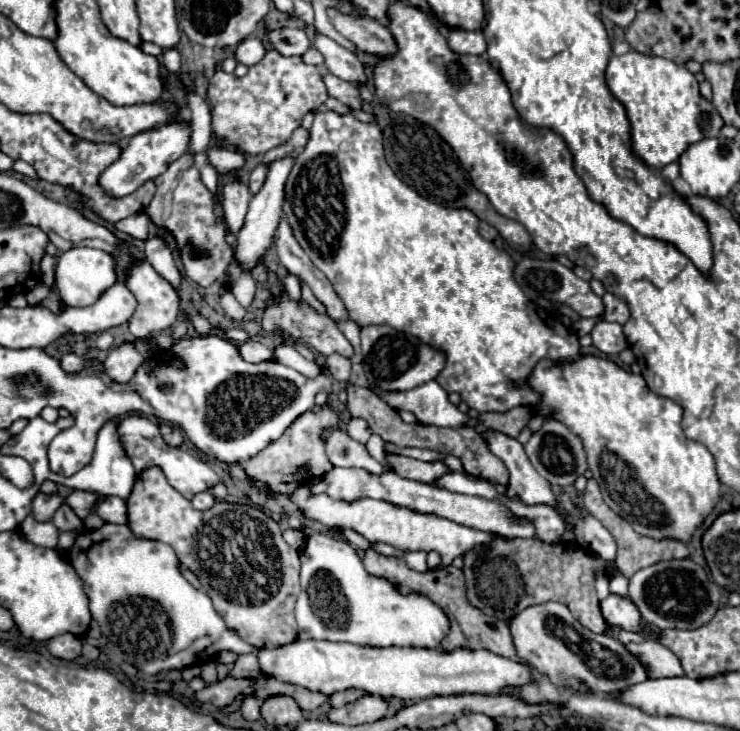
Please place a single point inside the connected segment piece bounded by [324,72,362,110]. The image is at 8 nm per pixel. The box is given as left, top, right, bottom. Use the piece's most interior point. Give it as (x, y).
(344, 91)

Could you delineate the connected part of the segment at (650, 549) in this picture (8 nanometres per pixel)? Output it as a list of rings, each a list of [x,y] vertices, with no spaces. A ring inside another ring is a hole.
[[[588,480],[588,486],[584,490],[584,506],[590,514],[594,514],[594,518],[598,518],[608,530],[610,534],[614,536],[616,544],[618,544],[618,556],[616,556],[616,568],[626,576],[630,578],[634,572],[638,572],[640,568],[646,568],[646,566],[652,566],[654,562],[662,562],[662,560],[674,560],[674,558],[686,558],[688,556],[688,548],[684,542],[680,540],[674,540],[674,538],[662,538],[662,540],[656,540],[656,538],[644,538],[642,534],[636,534],[632,530],[632,526],[628,526],[628,522],[624,522],[624,518],[620,518],[614,510],[608,508],[608,504],[602,500],[602,492],[600,492],[600,486],[594,482],[594,480]]]

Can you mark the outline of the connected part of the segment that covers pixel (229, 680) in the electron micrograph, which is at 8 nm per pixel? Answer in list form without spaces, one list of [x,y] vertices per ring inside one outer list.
[[[226,676],[214,684],[208,684],[204,690],[196,692],[196,698],[200,702],[212,702],[218,708],[226,708],[238,696],[254,696],[254,692],[256,692],[256,686],[252,678]]]

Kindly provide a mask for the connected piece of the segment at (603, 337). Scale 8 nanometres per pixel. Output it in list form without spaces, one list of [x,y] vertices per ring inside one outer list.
[[[598,322],[592,330],[594,346],[604,354],[620,354],[628,348],[622,326],[616,322]]]

